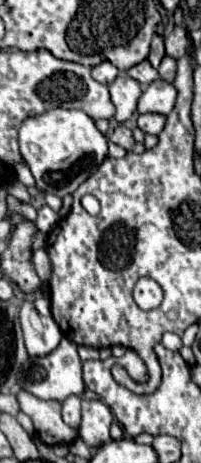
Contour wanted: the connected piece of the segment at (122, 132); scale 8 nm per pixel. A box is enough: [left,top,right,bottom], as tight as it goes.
[109,125,135,151]

